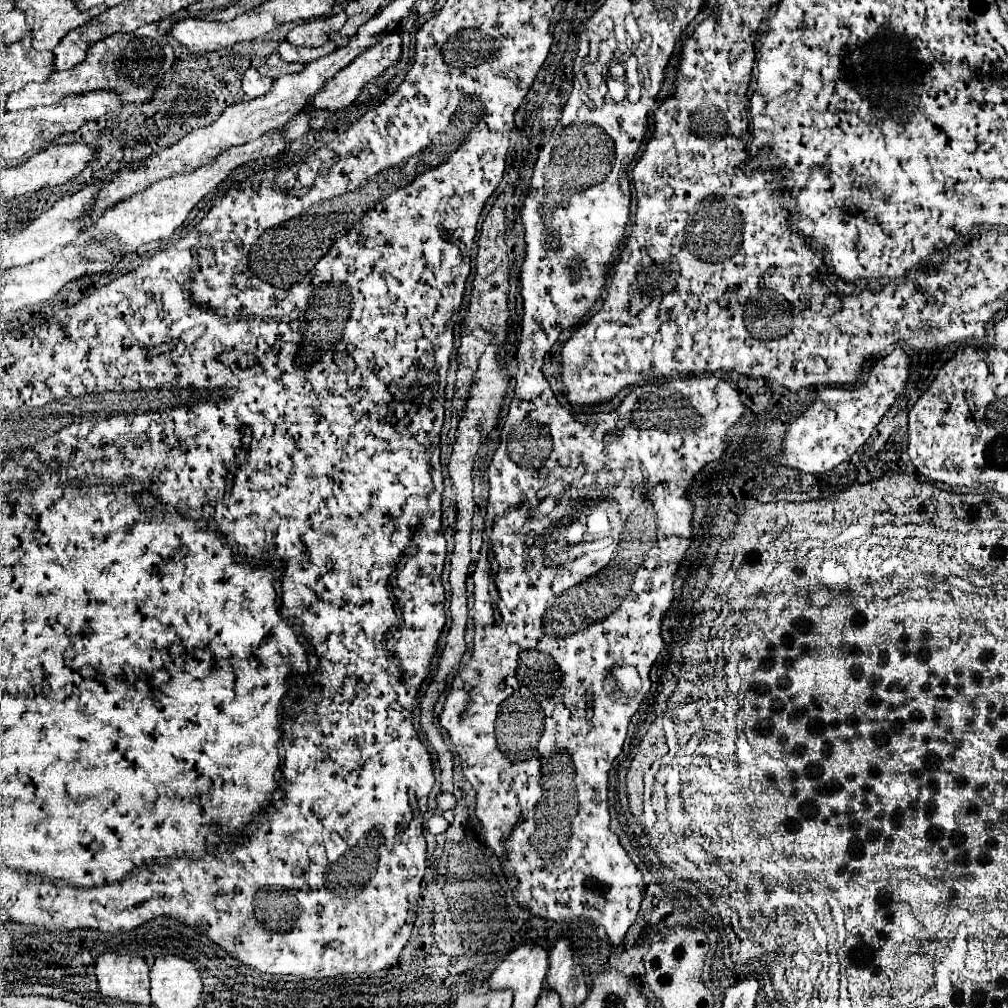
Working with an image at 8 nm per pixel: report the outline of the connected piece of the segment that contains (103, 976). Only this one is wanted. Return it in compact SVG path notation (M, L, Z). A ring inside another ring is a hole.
M103 953L97 957L95 975L103 997L135 1005L151 1005L149 967L141 957Z

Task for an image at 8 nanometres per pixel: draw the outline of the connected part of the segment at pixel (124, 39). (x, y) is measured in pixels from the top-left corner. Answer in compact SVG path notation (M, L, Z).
M151 23L151 25L143 25L139 27L137 31L133 33L117 33L117 35L111 35L111 37L105 37L103 41L95 43L93 49L87 51L87 57L77 63L73 69L67 69L67 71L59 71L59 73L53 73L49 77L49 81L45 81L43 85L25 85L21 91L13 93L9 99L5 99L5 105L7 105L7 111L5 113L13 113L9 111L21 111L21 109L33 109L33 107L49 107L51 103L57 103L61 101L63 97L67 95L81 95L81 93L87 93L87 91L113 91L117 93L119 97L123 97L125 103L143 103L147 99L151 99L155 87L163 81L163 75L171 69L175 61L175 55L173 55L173 47L171 43L159 33L159 25Z

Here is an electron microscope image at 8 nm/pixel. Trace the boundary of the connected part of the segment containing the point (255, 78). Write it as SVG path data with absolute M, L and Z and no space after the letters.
M249 67L249 69L245 71L245 75L243 75L243 91L245 91L245 95L251 97L251 99L263 97L265 93L269 93L271 85L273 85L273 79L259 75L257 69L253 69L253 67Z

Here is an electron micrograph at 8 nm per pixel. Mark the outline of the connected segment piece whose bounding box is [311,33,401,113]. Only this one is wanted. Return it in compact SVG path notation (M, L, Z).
M387 33L387 35L383 35L371 49L367 49L367 51L365 51L363 55L359 55L351 65L347 65L345 69L341 69L341 73L337 73L337 75L333 77L333 81L327 81L327 85L325 85L327 95L325 95L325 91L319 93L317 97L311 99L311 105L315 105L319 110L332 111L333 113L339 111L339 109L345 109L343 105L349 107L349 105L359 97L361 89L363 89L369 81L377 79L385 69L389 69L391 65L395 65L399 59L401 59L401 35L397 35L397 33Z

